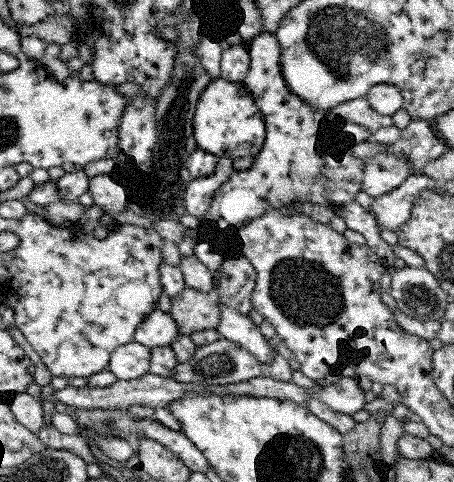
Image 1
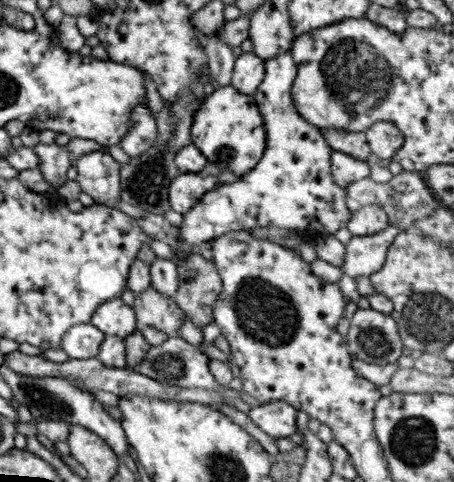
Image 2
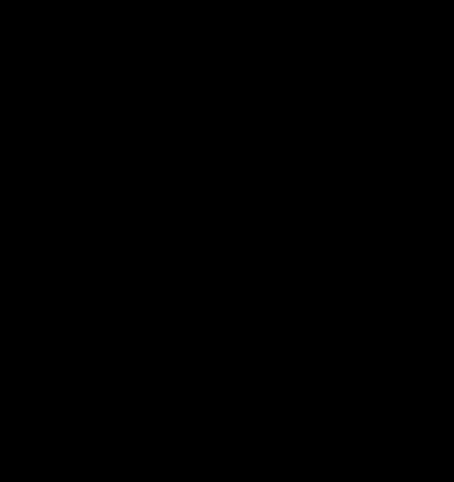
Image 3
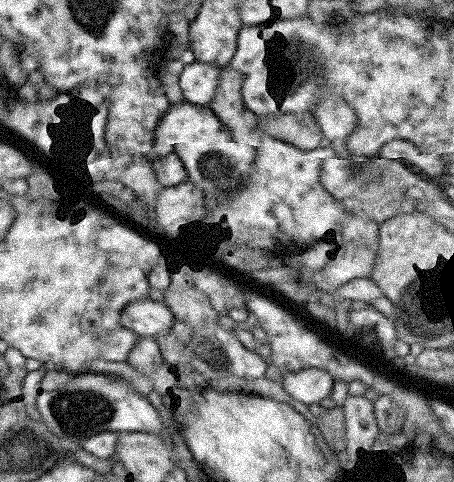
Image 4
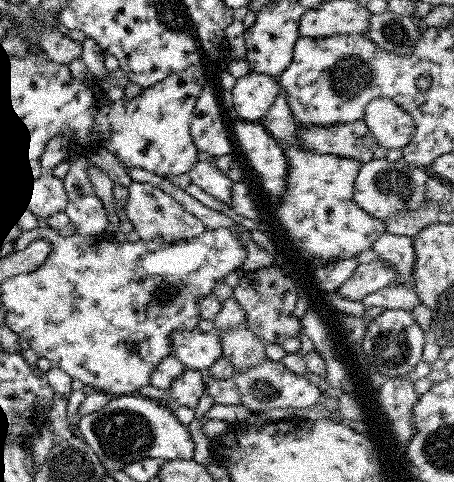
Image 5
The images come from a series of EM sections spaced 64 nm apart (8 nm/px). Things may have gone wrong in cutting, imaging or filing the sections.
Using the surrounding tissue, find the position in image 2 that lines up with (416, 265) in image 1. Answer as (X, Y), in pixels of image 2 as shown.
(379, 310)

